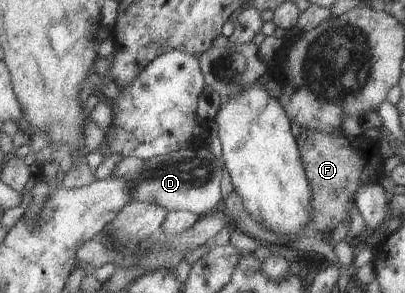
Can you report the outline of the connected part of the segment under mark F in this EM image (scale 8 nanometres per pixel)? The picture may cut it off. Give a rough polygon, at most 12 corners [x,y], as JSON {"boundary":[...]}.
{"boundary":[[302,130],[309,233],[345,222],[387,170],[378,141]]}

